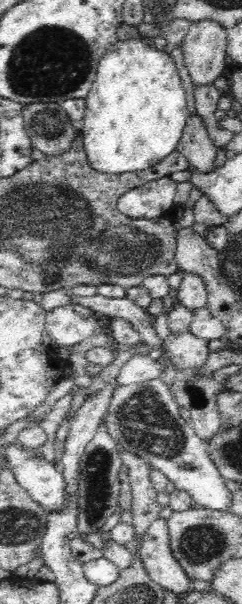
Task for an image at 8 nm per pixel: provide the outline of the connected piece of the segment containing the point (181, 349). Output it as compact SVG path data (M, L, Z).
M190 330L169 333L164 344L169 352L171 364L181 371L201 368L210 353L208 340L200 339Z

